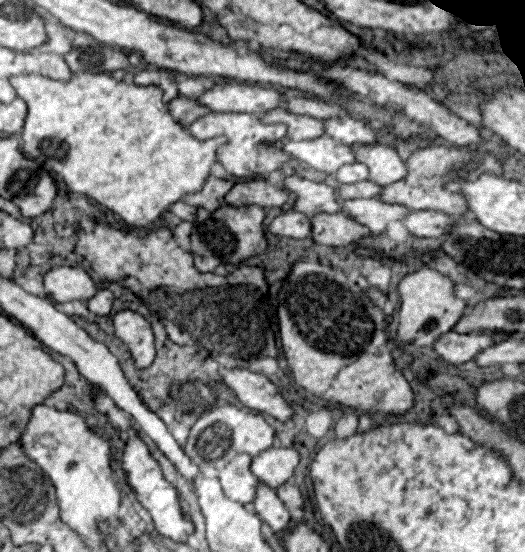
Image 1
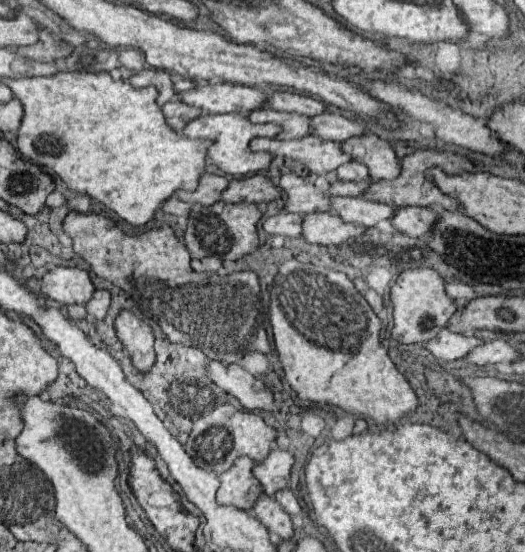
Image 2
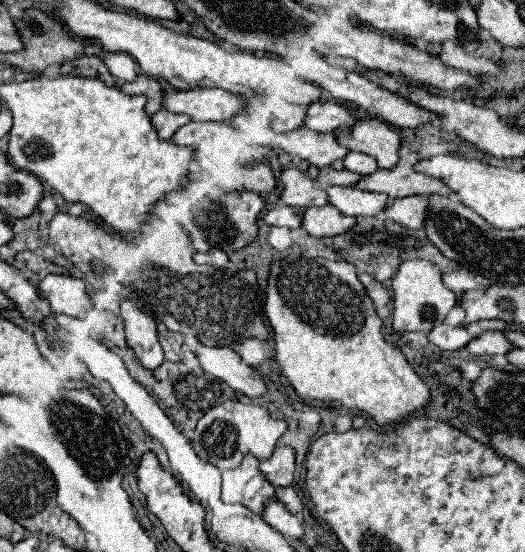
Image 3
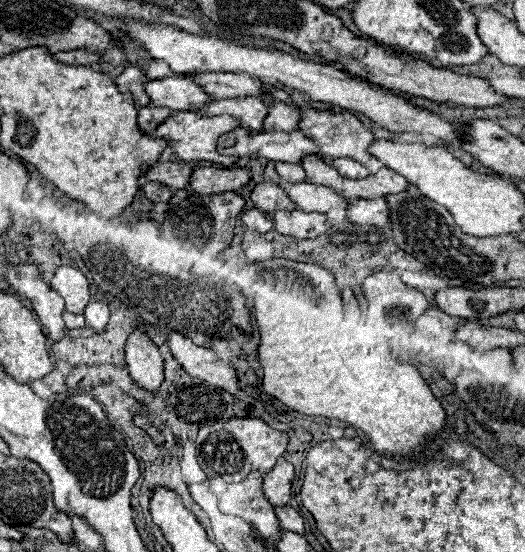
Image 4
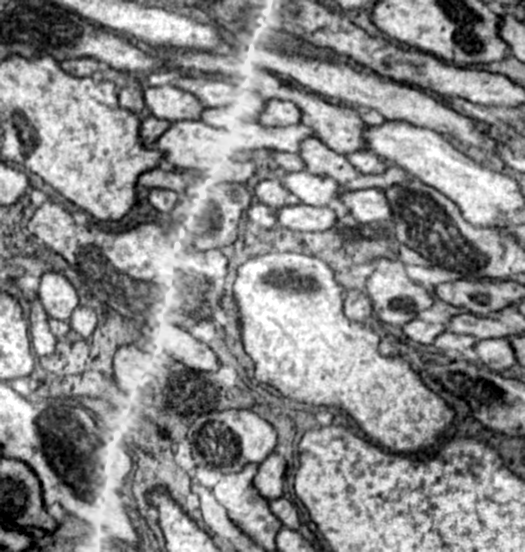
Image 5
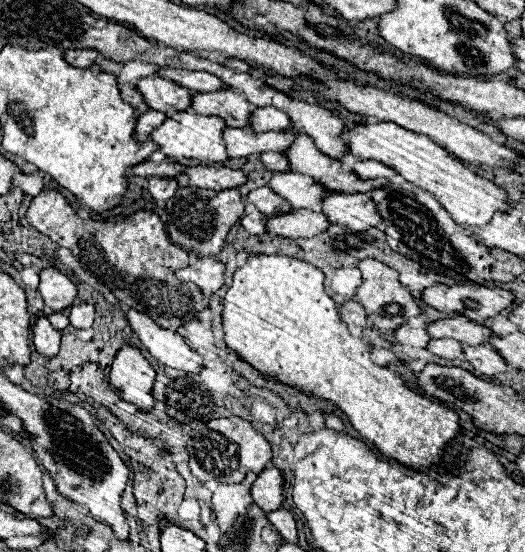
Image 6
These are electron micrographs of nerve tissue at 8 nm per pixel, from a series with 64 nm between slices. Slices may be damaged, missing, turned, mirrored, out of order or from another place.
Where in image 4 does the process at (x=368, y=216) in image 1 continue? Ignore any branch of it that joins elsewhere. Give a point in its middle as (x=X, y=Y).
(x=310, y=198)

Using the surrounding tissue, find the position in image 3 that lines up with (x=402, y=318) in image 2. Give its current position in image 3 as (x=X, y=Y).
(x=408, y=311)

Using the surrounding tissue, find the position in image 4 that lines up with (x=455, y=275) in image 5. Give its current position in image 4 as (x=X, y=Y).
(x=444, y=279)

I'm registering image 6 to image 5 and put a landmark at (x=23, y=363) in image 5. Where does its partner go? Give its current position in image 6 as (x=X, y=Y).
(x=25, y=356)

